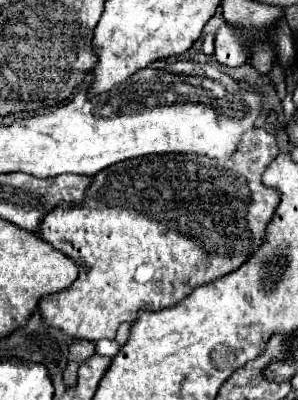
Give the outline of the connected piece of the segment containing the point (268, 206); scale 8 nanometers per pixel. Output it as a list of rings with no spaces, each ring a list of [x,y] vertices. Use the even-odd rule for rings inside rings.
[[[254,128],[254,130],[248,130],[248,134],[244,134],[244,138],[240,140],[240,148],[228,160],[212,160],[212,158],[204,158],[198,154],[182,154],[182,156],[180,154],[154,154],[154,156],[132,158],[128,162],[120,162],[120,164],[110,166],[108,170],[102,170],[100,174],[96,174],[92,186],[86,190],[86,202],[82,202],[82,206],[72,206],[72,204],[58,206],[50,214],[46,214],[42,220],[40,236],[46,242],[50,242],[54,248],[58,248],[60,252],[68,254],[80,266],[80,276],[74,280],[74,284],[68,290],[42,298],[40,312],[46,316],[44,322],[52,324],[54,328],[64,330],[68,336],[74,336],[74,338],[84,338],[84,340],[92,340],[92,342],[98,342],[102,338],[114,338],[118,326],[122,322],[134,322],[134,318],[138,316],[140,310],[146,310],[146,308],[160,310],[160,308],[172,306],[174,302],[180,302],[182,298],[186,298],[196,286],[212,282],[216,278],[222,278],[224,274],[240,268],[244,264],[244,260],[248,260],[248,256],[252,256],[254,250],[262,244],[266,224],[270,222],[270,218],[278,206],[278,192],[274,188],[266,188],[260,182],[260,176],[264,174],[266,166],[276,156],[278,156],[276,138],[262,128],[260,130]]]

